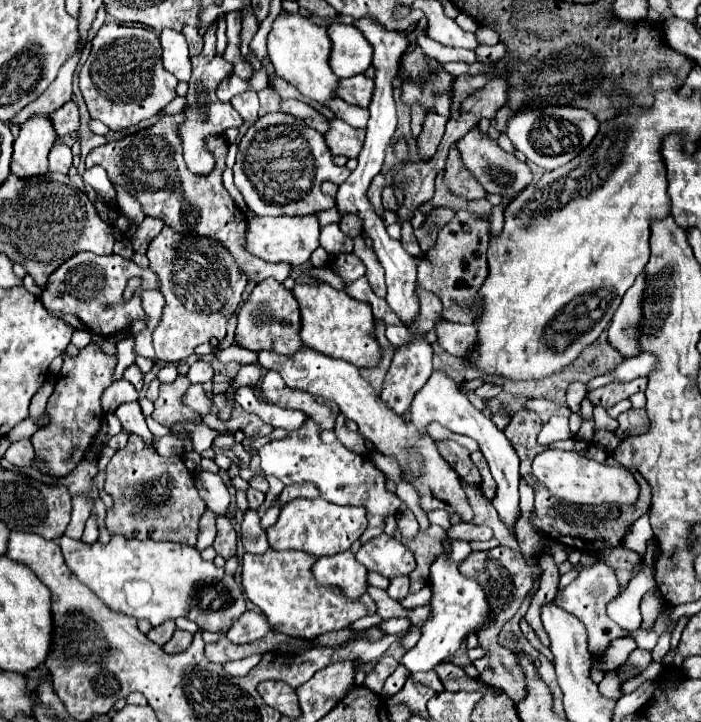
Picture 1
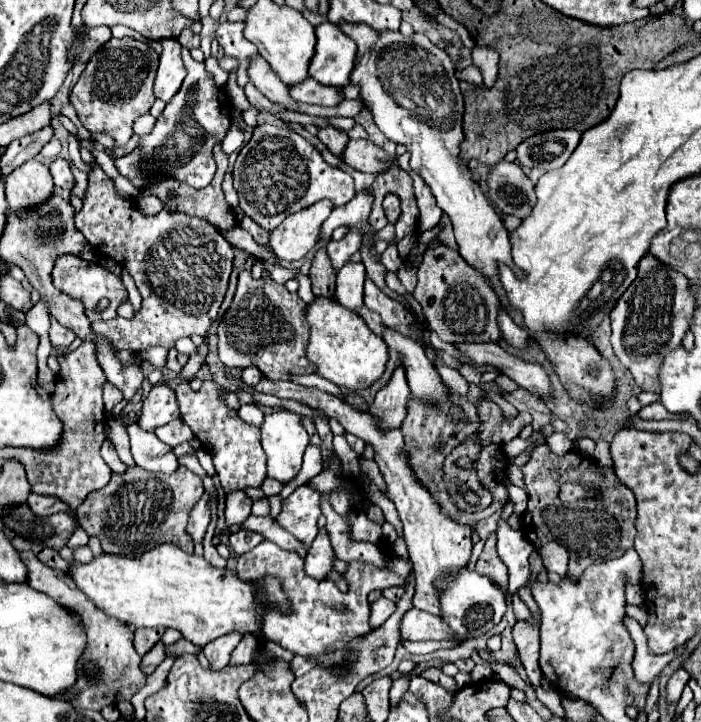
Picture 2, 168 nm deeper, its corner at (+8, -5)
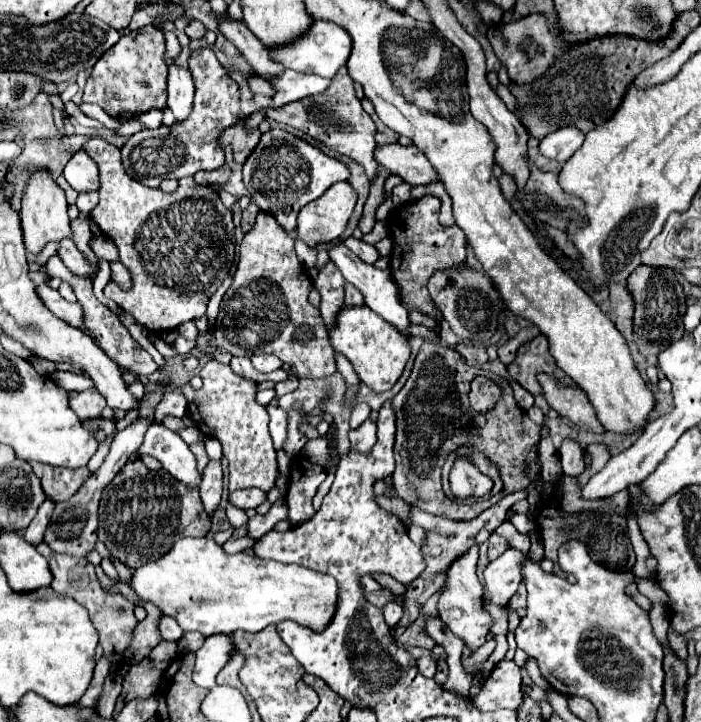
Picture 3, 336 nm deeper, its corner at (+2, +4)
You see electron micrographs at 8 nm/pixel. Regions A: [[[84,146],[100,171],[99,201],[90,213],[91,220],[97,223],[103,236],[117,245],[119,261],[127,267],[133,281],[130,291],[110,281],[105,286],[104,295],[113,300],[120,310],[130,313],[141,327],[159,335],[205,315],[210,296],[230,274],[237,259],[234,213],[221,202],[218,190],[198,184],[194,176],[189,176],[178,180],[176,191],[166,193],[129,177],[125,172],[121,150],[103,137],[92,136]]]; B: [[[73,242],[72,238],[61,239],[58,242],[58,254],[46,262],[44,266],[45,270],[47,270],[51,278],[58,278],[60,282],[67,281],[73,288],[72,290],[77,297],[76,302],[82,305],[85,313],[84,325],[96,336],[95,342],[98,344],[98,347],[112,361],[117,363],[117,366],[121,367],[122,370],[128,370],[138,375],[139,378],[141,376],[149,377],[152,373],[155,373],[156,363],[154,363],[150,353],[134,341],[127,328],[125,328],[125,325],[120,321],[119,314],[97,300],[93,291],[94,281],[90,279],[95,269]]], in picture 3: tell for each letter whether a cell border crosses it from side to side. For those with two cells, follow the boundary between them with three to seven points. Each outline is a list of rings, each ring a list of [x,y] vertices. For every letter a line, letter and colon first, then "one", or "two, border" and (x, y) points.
A: one
B: two, border (57, 255), (72, 272), (89, 277)

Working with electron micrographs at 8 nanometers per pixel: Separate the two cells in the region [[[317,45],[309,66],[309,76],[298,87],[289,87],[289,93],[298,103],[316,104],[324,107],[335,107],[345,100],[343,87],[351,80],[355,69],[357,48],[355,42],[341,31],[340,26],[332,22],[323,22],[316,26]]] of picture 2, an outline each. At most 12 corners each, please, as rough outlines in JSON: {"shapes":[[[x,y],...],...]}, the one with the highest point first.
{"shapes":[[[332,22],[316,26],[312,80],[345,87],[355,42]],[[307,78],[289,93],[298,103],[335,107],[343,87]]]}

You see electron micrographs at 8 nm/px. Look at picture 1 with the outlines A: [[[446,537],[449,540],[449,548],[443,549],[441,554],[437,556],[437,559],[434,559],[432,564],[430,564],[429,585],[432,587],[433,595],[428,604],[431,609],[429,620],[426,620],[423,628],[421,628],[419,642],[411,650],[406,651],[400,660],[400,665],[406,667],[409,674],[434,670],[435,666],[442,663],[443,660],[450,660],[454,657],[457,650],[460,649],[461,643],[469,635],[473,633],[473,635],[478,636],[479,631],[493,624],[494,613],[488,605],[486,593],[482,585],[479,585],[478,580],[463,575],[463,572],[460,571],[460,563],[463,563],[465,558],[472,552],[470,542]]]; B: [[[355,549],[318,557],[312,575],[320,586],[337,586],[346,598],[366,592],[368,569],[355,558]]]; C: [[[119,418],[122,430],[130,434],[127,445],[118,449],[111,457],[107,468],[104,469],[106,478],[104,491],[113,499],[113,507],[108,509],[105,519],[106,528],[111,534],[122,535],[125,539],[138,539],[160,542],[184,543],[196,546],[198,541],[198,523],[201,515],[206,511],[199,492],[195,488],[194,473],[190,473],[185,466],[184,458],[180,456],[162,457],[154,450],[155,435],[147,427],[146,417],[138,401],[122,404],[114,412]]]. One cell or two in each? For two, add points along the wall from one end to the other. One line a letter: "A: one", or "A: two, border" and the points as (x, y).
A: one
B: one
C: two, border (130, 434), (134, 433), (147, 447), (153, 448)

